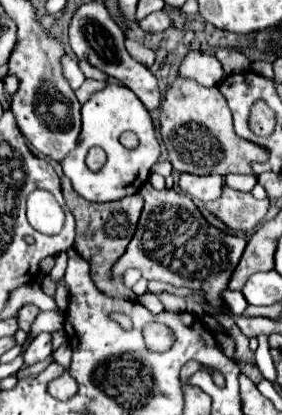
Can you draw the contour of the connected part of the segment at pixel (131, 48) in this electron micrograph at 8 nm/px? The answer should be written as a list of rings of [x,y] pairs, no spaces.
[[[126,38],[126,50],[128,50],[128,54],[130,54],[136,62],[140,62],[140,64],[144,64],[144,66],[148,66],[148,68],[154,64],[154,52],[152,52],[150,48],[146,48],[146,46],[130,40],[130,38]]]

